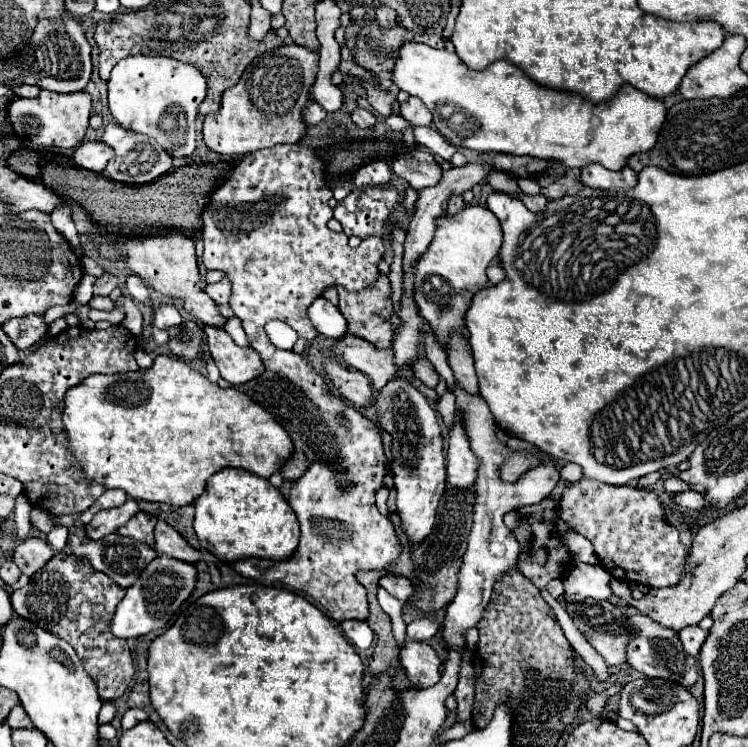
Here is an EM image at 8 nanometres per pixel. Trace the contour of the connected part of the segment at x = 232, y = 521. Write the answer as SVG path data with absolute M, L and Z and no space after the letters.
M222 468L208 478L206 490L194 502L196 516L194 516L194 530L200 544L216 554L224 562L236 562L242 558L270 558L270 560L286 560L298 546L300 526L296 520L294 510L288 506L286 498L280 494L276 486L272 486L266 478L260 478L252 472L242 468Z

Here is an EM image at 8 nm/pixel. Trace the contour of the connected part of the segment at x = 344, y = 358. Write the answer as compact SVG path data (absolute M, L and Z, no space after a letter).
M346 334L334 340L330 350L334 350L336 360L344 362L350 368L364 372L372 380L372 386L376 390L380 390L396 374L392 348L378 350L354 334Z

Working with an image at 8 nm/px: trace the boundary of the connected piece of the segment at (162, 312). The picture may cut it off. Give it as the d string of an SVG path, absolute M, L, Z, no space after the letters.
M162 304L162 306L158 306L154 310L154 322L152 322L152 326L158 328L158 330L168 330L170 326L176 326L180 322L182 322L180 312L174 306L170 306L170 304Z

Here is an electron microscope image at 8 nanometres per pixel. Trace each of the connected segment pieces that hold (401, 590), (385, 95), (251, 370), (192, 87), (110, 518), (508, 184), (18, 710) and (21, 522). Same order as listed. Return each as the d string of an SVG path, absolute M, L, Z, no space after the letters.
M382 576L380 586L384 586L394 598L398 598L402 604L408 604L414 596L414 586L404 576Z
M390 78L380 80L380 86L372 86L372 84L364 82L364 88L368 92L368 100L370 100L372 108L382 116L390 116L392 104L396 102L396 96L398 96L398 88L390 82Z
M206 326L206 338L220 376L232 386L246 384L264 372L260 356L252 348L236 346L228 332Z
M136 54L118 62L108 80L108 108L122 128L154 138L162 148L170 150L174 158L190 156L196 148L196 114L206 96L206 78L192 66L166 56Z
M128 498L122 506L102 510L98 516L94 516L94 520L86 526L86 536L92 540L100 540L100 538L116 532L122 524L126 524L138 512L140 512L138 502L134 498Z
M494 172L494 176L488 178L488 184L494 188L494 190L500 190L500 188L506 188L506 192L518 196L522 194L520 186L516 184L516 178L512 178L510 174L504 174L504 172Z
M16 706L12 714L6 718L6 722L10 724L10 728L34 728L32 720L22 712L22 706Z
M20 494L15 499L14 520L17 521L17 535L22 538L28 538L28 534L32 527L30 523L30 511L32 505L24 494Z

